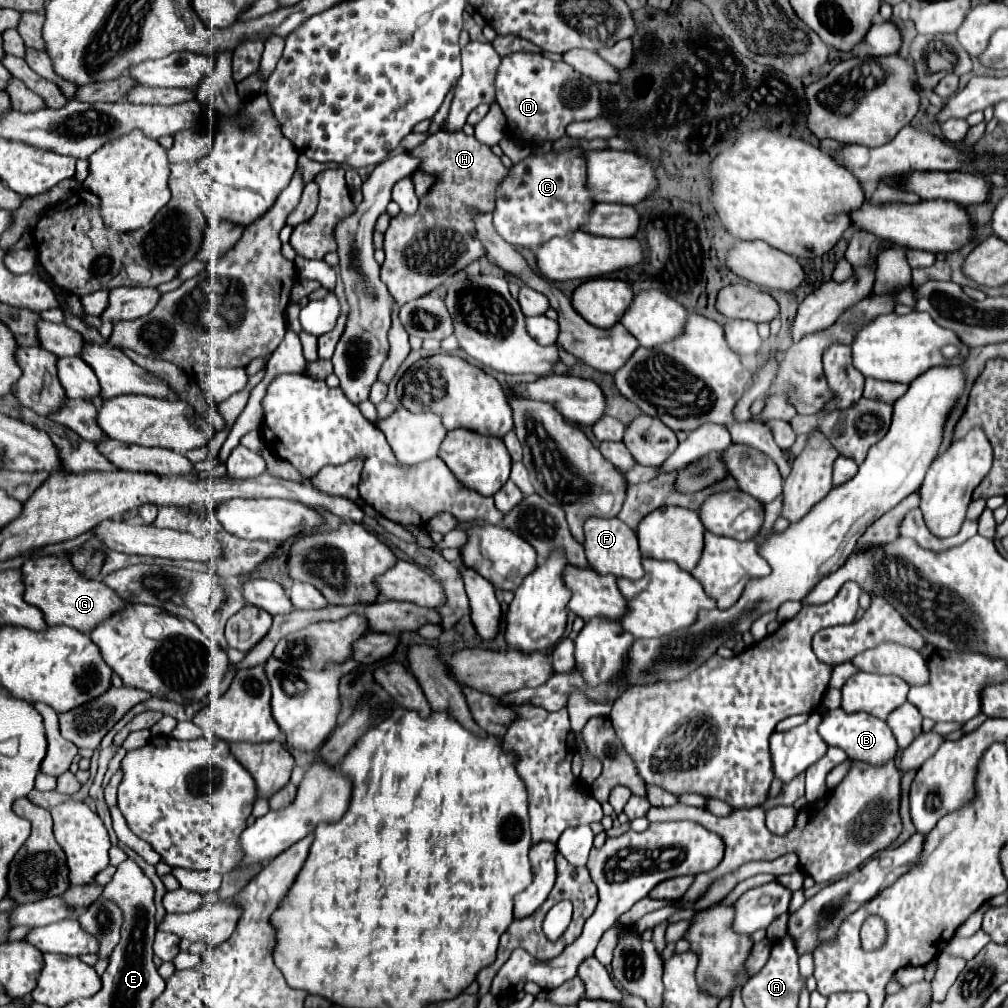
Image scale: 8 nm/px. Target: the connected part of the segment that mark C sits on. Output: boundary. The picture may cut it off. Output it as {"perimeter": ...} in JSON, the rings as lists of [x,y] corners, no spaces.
{"perimeter":[[[572,149],[560,153],[550,151],[546,155],[530,155],[510,169],[510,177],[500,185],[500,191],[496,192],[496,207],[493,212],[494,229],[504,241],[514,247],[536,249],[552,237],[570,235],[580,229],[594,201],[590,201],[590,197],[586,197],[586,189],[582,189],[582,181],[586,181],[586,165],[582,165],[582,157],[578,157],[578,153],[582,151]]]}

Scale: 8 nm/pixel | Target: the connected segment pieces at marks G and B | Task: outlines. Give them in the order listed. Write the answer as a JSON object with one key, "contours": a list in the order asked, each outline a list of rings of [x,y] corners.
{"contours":[[[[50,555],[40,559],[30,559],[22,565],[24,573],[24,601],[30,605],[36,605],[44,613],[44,621],[48,627],[58,625],[70,625],[72,629],[78,629],[82,633],[90,633],[96,625],[112,617],[114,613],[122,611],[126,605],[122,597],[118,597],[108,585],[102,581],[86,579],[78,575],[78,571],[72,569],[68,555]]],[[[844,709],[826,711],[822,715],[822,723],[818,727],[818,733],[828,745],[844,749],[848,753],[848,757],[854,761],[884,765],[888,759],[896,757],[896,753],[898,753],[896,739],[892,735],[890,727],[886,725],[886,721],[882,721],[874,715],[868,715],[868,713],[846,713]]]]}

